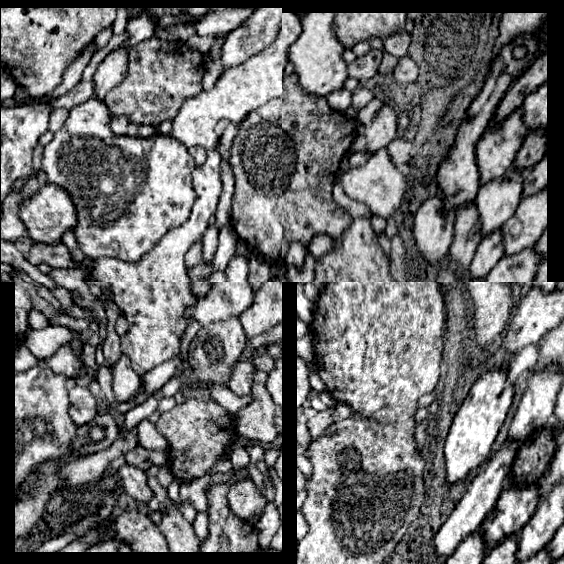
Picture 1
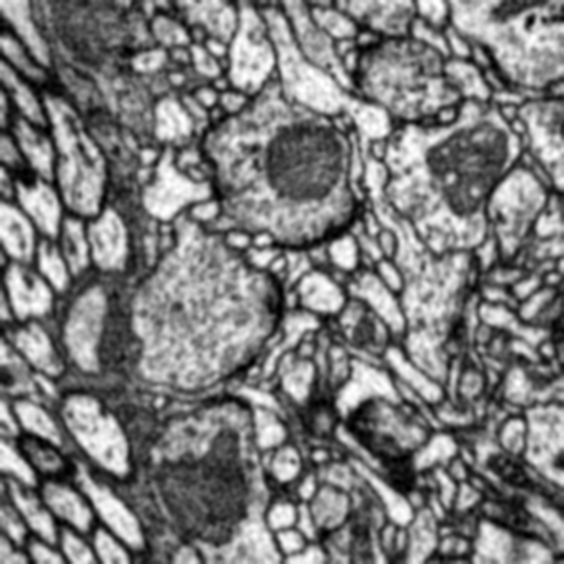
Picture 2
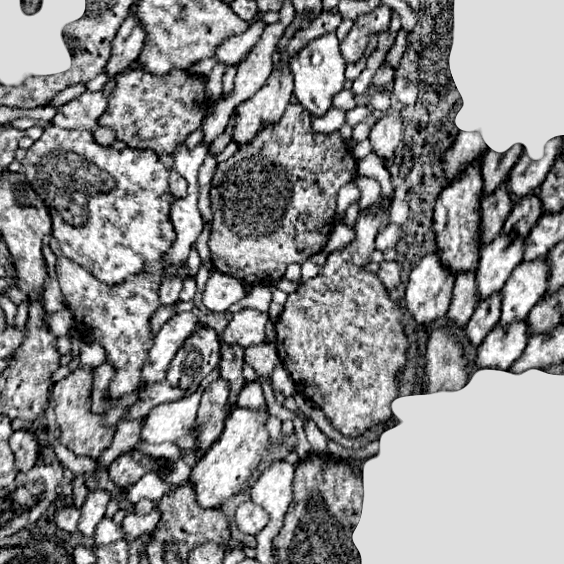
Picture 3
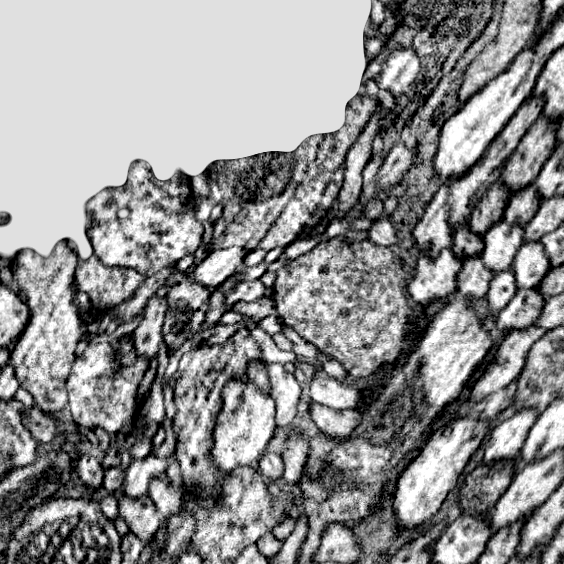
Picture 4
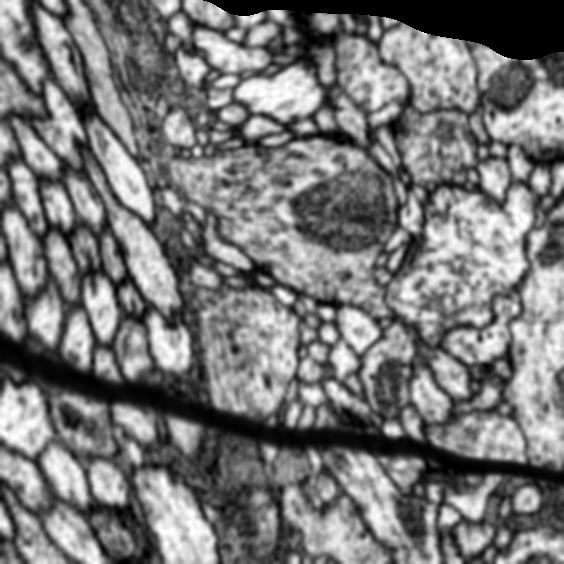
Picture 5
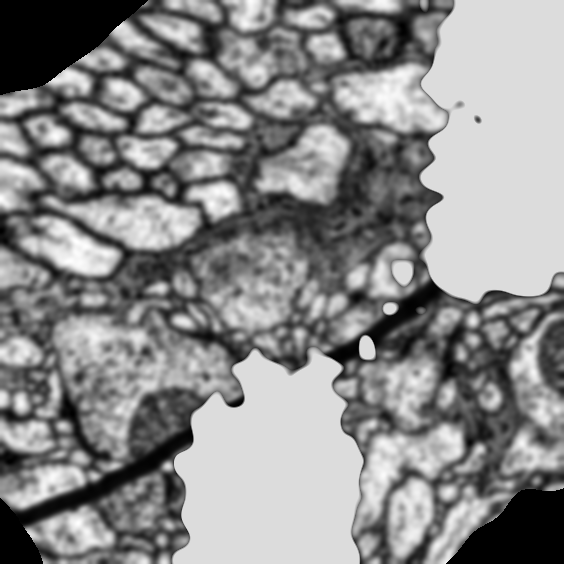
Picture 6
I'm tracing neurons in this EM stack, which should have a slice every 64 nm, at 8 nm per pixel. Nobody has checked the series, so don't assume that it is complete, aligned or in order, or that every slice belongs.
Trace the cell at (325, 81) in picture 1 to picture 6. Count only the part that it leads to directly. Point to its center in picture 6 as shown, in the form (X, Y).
(32, 435)

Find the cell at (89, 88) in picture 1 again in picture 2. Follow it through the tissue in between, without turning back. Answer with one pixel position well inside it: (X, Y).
(505, 96)

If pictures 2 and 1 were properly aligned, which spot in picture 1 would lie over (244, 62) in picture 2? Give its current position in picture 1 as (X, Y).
(327, 56)

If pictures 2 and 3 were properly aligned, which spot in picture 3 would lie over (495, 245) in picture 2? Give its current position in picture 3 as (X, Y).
(43, 256)

